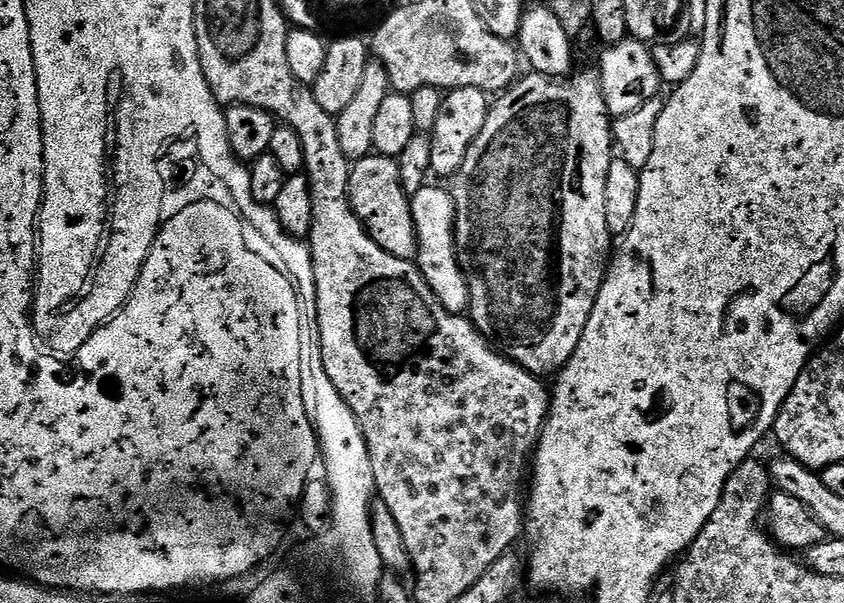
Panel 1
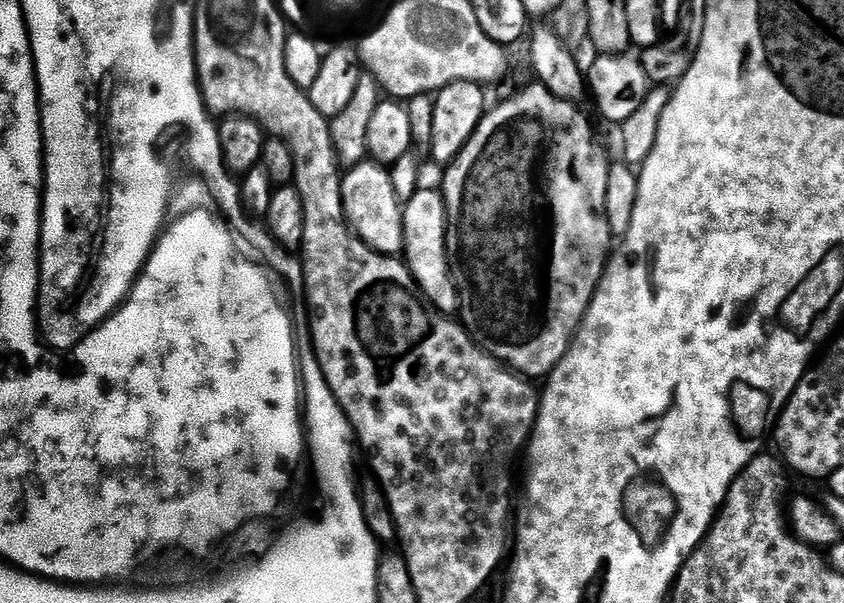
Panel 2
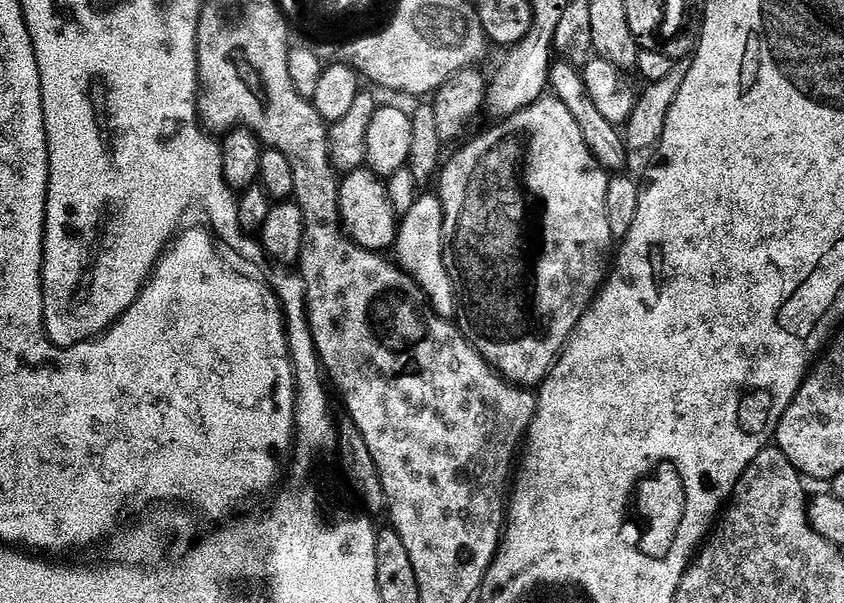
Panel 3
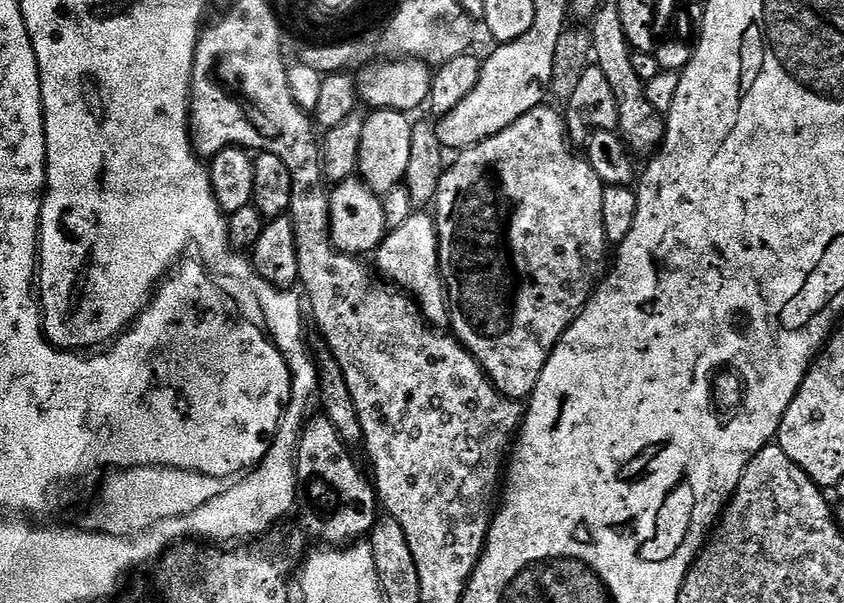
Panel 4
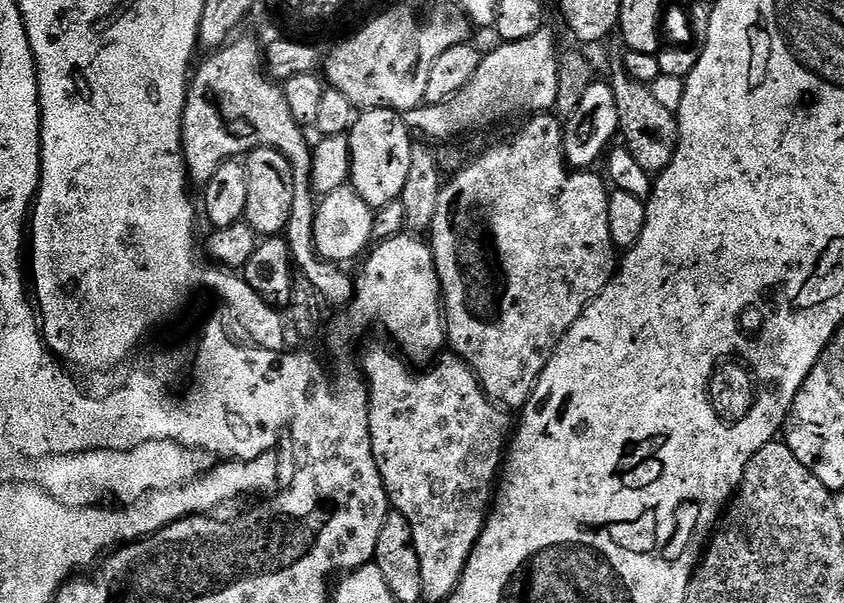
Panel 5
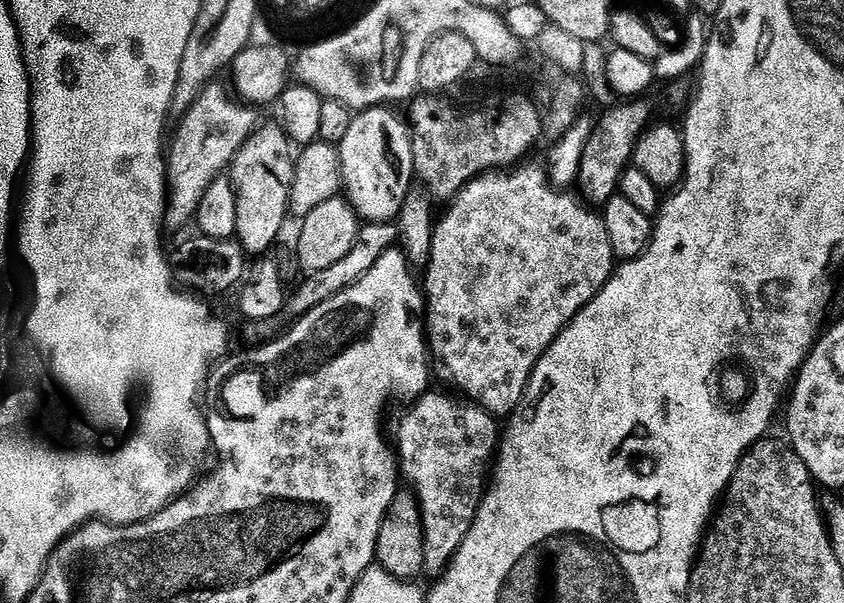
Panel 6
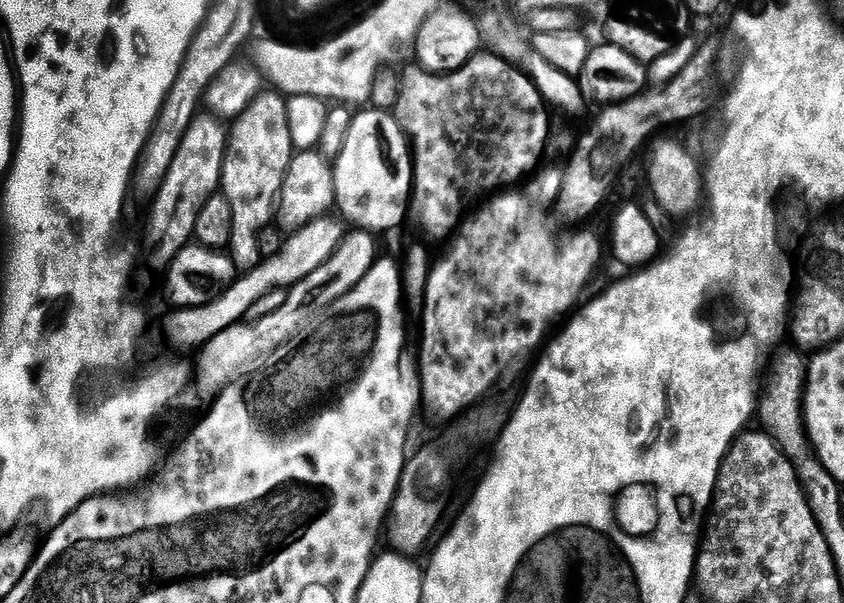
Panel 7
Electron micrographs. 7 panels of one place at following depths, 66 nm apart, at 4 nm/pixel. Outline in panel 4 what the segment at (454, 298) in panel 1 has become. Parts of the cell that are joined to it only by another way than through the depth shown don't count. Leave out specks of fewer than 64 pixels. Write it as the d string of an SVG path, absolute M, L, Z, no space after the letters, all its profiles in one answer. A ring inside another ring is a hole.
M416 210L402 226L391 229L374 253L379 275L387 278L397 288L415 298L420 311L431 327L444 330L449 327L448 294L440 277L440 240L436 237L436 222L427 211Z

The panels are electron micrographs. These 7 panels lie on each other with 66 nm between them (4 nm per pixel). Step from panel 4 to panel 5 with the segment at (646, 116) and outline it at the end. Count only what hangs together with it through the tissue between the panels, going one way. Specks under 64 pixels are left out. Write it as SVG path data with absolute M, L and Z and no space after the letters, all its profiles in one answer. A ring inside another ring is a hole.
M616 66L613 70L610 83L614 90L614 102L618 106L619 135L622 137L623 147L628 148L630 154L634 154L638 166L642 166L642 170L649 174L659 174L666 170L666 166L670 166L674 158L676 143L680 137L676 113L661 106L658 98L654 98L651 87L635 80L622 66Z

